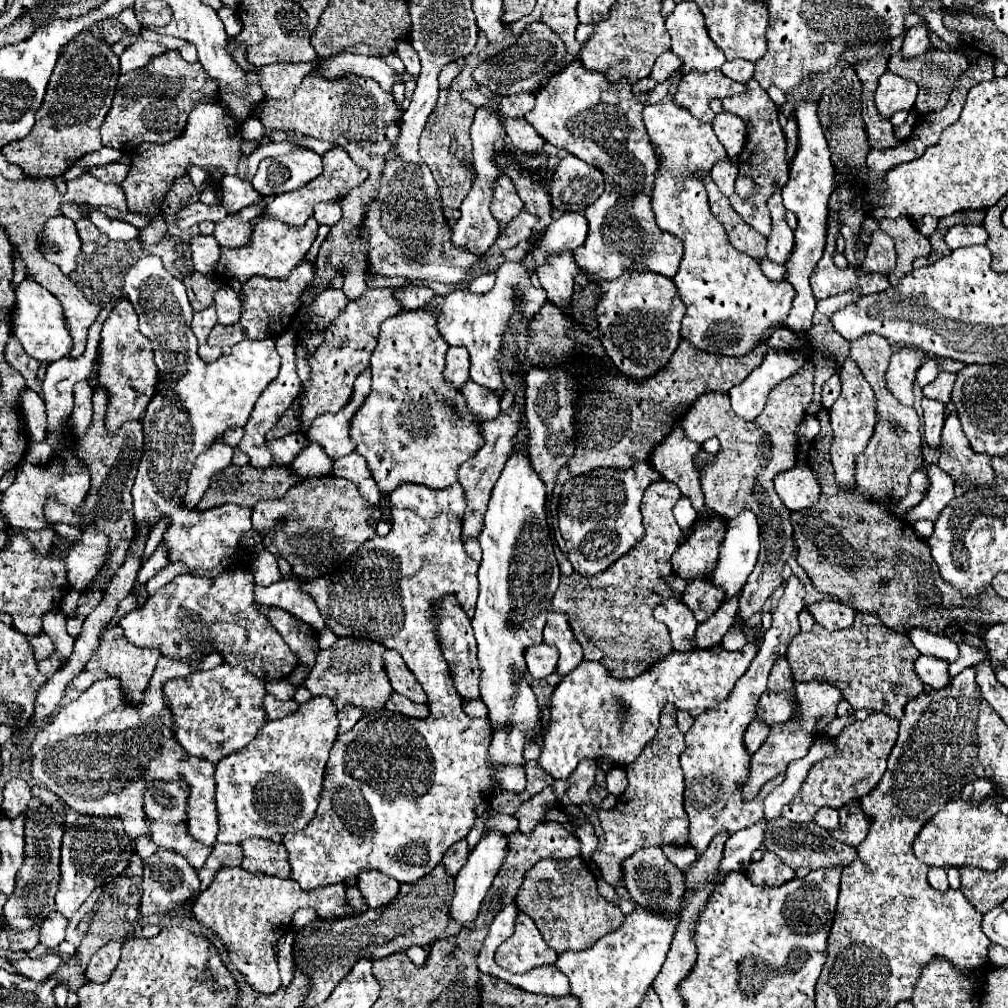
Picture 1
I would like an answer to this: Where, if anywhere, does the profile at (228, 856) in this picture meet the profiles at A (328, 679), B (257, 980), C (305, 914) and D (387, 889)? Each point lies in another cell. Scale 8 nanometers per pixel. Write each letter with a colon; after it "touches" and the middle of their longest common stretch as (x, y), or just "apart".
A: apart
B: touches (218, 871)
C: apart
D: apart

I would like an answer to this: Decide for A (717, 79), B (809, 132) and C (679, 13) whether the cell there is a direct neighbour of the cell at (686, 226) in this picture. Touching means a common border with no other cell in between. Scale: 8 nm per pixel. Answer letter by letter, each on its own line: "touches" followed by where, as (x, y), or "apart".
A: touches (685, 107)
B: touches (792, 298)
C: touches (681, 60)

